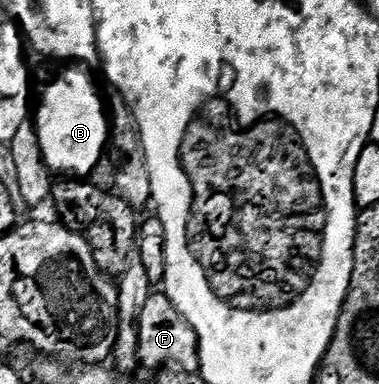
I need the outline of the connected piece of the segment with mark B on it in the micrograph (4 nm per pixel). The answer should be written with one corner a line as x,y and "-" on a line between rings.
80,67
65,69
68,70
45,91
44,98
41,101
39,98
34,124
40,150
49,170
84,179
99,167
104,157
104,148
109,148
110,113
90,74
83,73

